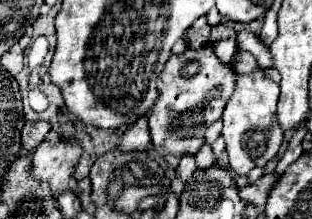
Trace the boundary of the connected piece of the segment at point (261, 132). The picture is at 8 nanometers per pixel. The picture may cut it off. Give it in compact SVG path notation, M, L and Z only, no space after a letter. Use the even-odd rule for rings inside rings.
M256 69L250 75L236 75L236 89L222 115L222 135L226 139L226 151L234 173L246 175L254 167L264 167L272 157L276 157L282 145L282 129L276 119L278 95L278 83L274 83L262 69Z

